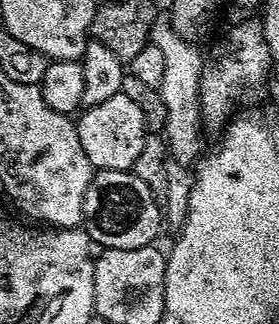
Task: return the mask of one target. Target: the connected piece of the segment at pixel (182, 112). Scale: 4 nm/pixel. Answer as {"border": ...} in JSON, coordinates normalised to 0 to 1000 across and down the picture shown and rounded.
{"border":[[[566,52],[548,71],[548,102],[541,127],[584,164],[584,250],[570,272],[577,290],[577,318],[591,327],[591,417],[599,432],[599,466],[634,503],[703,506],[713,491],[706,463],[720,454],[720,404],[706,395],[706,367],[713,380],[713,352],[720,346],[720,213],[728,179],[703,157],[695,136],[663,123],[620,86],[609,62],[591,52]]]}

